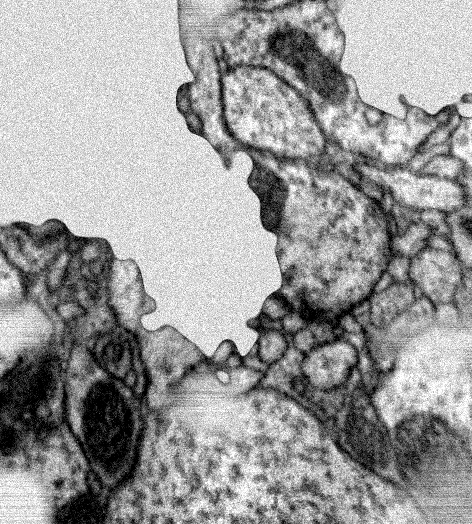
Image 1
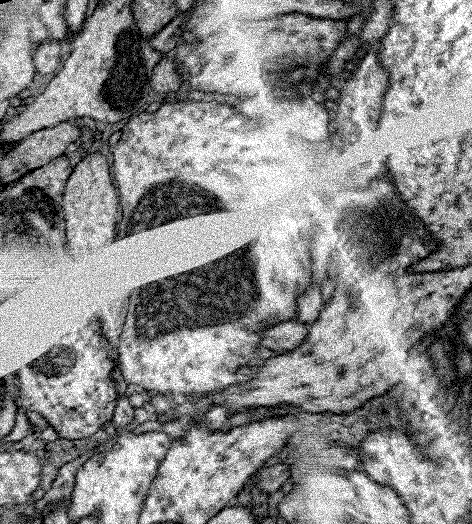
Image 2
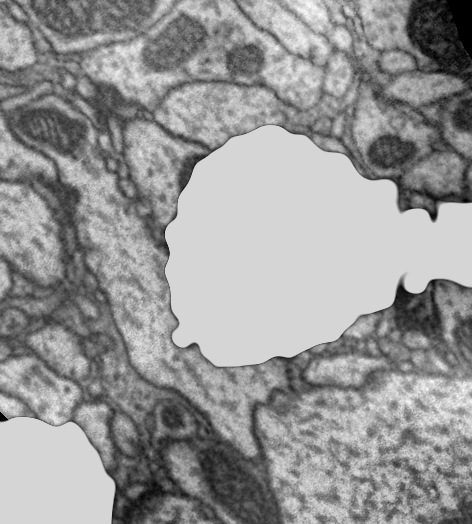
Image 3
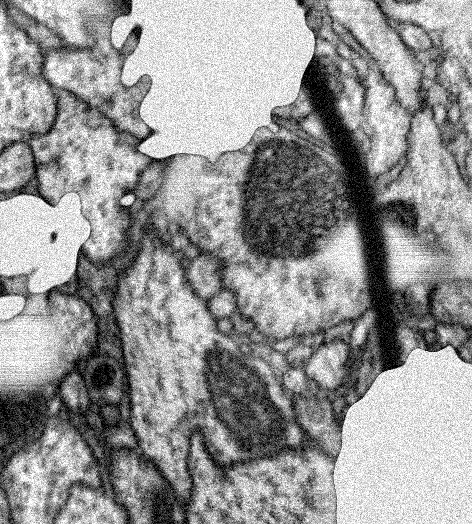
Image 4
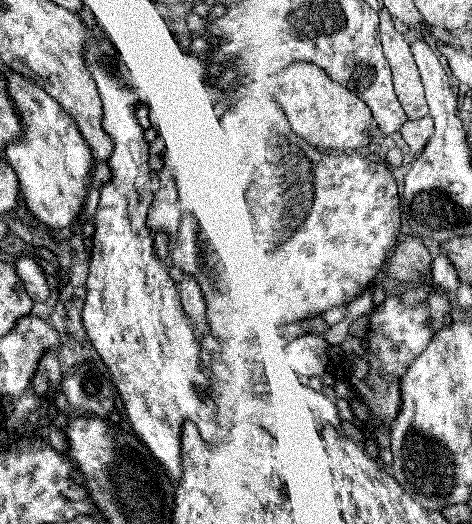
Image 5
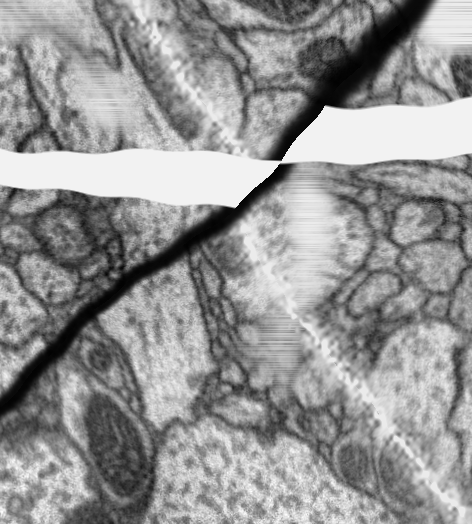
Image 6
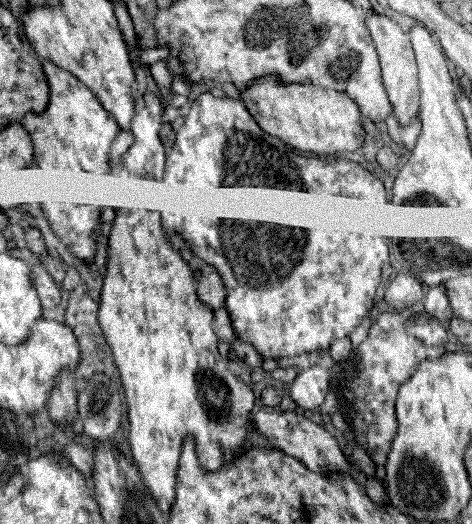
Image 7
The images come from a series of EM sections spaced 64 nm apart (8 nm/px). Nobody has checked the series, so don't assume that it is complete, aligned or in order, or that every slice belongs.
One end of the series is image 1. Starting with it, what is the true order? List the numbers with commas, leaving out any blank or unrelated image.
1, 6, 3, 5, 7, 2, 4

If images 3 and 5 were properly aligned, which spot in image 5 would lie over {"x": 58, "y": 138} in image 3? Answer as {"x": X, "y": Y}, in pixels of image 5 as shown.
{"x": 114, "y": 83}

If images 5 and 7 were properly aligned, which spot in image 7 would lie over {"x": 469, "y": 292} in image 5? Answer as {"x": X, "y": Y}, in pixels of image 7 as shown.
{"x": 457, "y": 323}

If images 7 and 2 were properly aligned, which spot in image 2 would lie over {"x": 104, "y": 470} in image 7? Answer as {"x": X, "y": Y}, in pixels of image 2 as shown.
{"x": 459, "y": 349}

